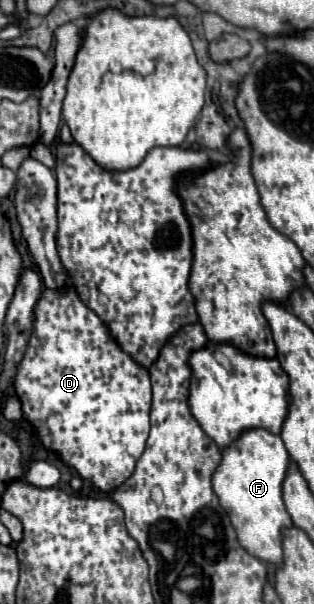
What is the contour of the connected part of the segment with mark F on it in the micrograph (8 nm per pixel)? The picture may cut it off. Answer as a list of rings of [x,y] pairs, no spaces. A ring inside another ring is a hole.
[[[255,428],[255,432],[243,432],[235,444],[229,444],[221,452],[223,460],[219,462],[219,468],[215,468],[211,484],[221,506],[231,518],[239,544],[251,556],[279,566],[283,562],[281,530],[293,526],[281,496],[281,482],[289,466],[289,452],[281,436],[263,432],[263,428]]]

